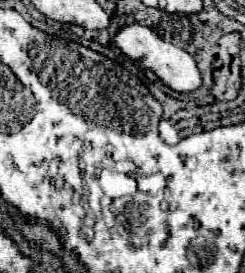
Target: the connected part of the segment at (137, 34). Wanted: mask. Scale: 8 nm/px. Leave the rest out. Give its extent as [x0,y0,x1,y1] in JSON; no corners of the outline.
[114,23,202,93]

